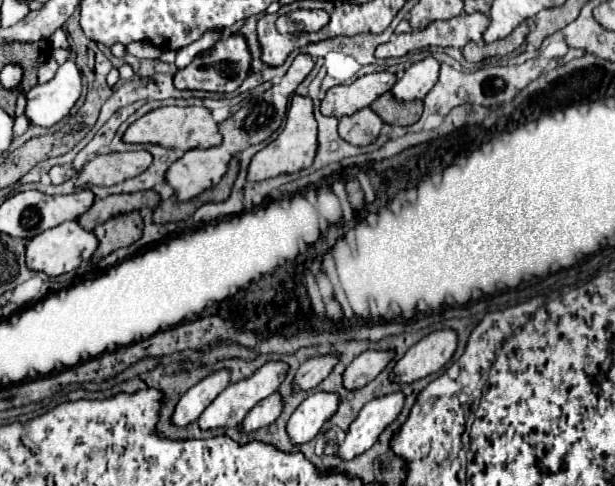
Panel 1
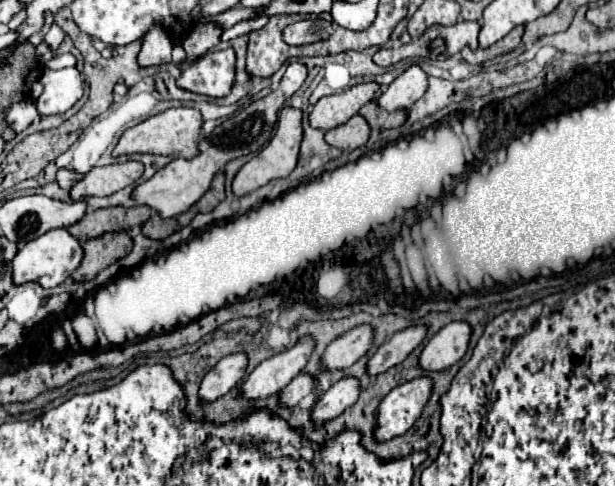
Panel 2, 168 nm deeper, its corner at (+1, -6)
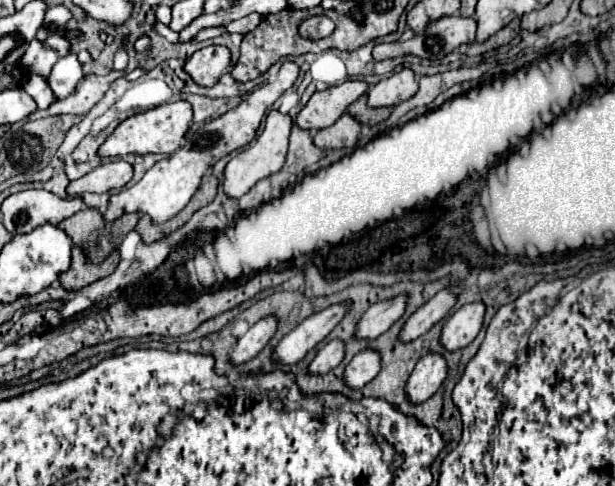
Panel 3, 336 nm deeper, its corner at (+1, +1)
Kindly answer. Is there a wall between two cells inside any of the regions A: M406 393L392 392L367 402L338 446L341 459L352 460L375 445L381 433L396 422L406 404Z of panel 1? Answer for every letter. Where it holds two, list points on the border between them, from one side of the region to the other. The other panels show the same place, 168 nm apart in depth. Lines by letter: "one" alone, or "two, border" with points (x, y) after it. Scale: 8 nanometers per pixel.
A: one

